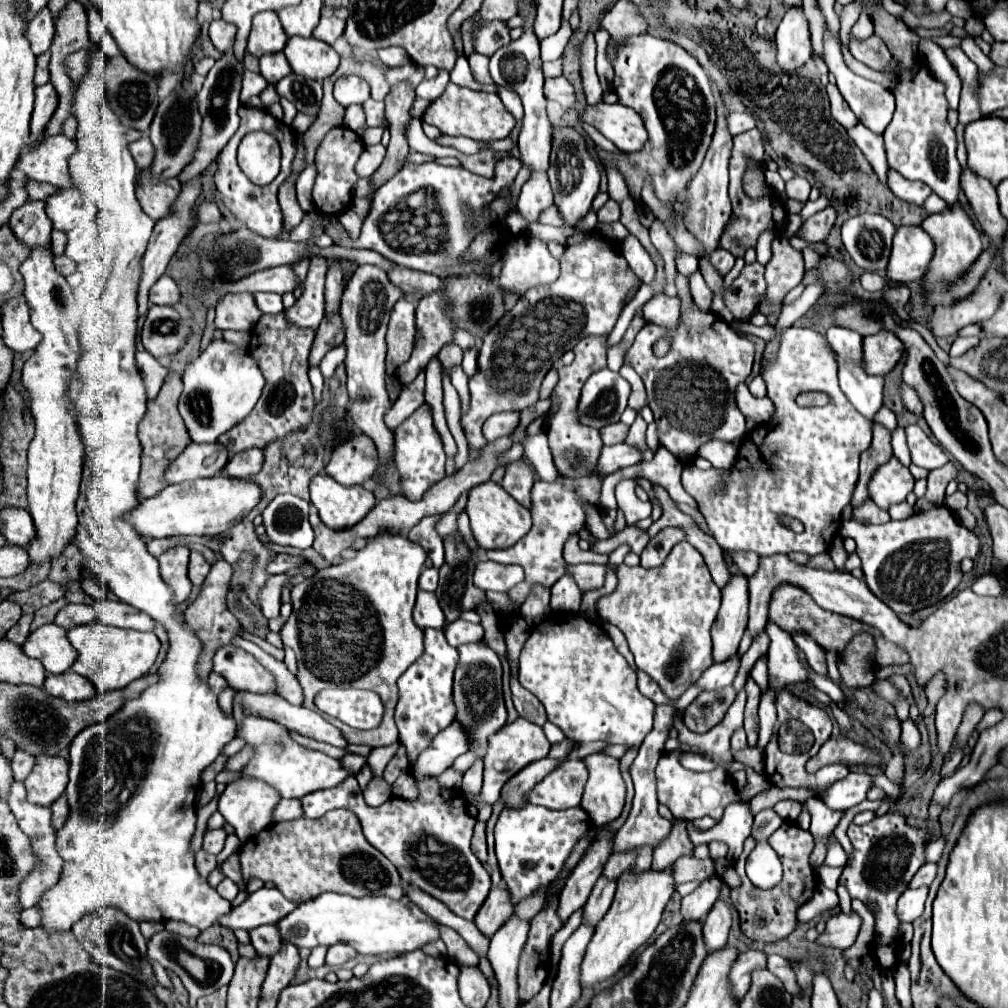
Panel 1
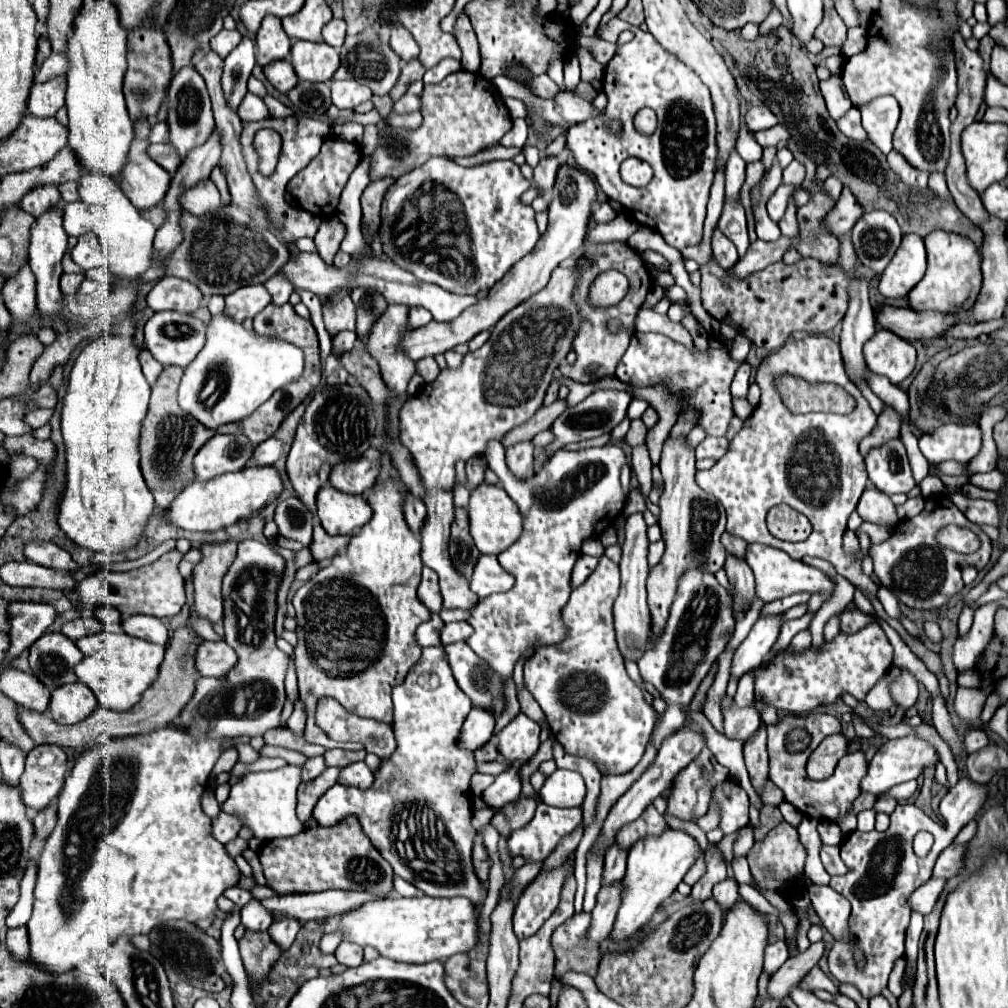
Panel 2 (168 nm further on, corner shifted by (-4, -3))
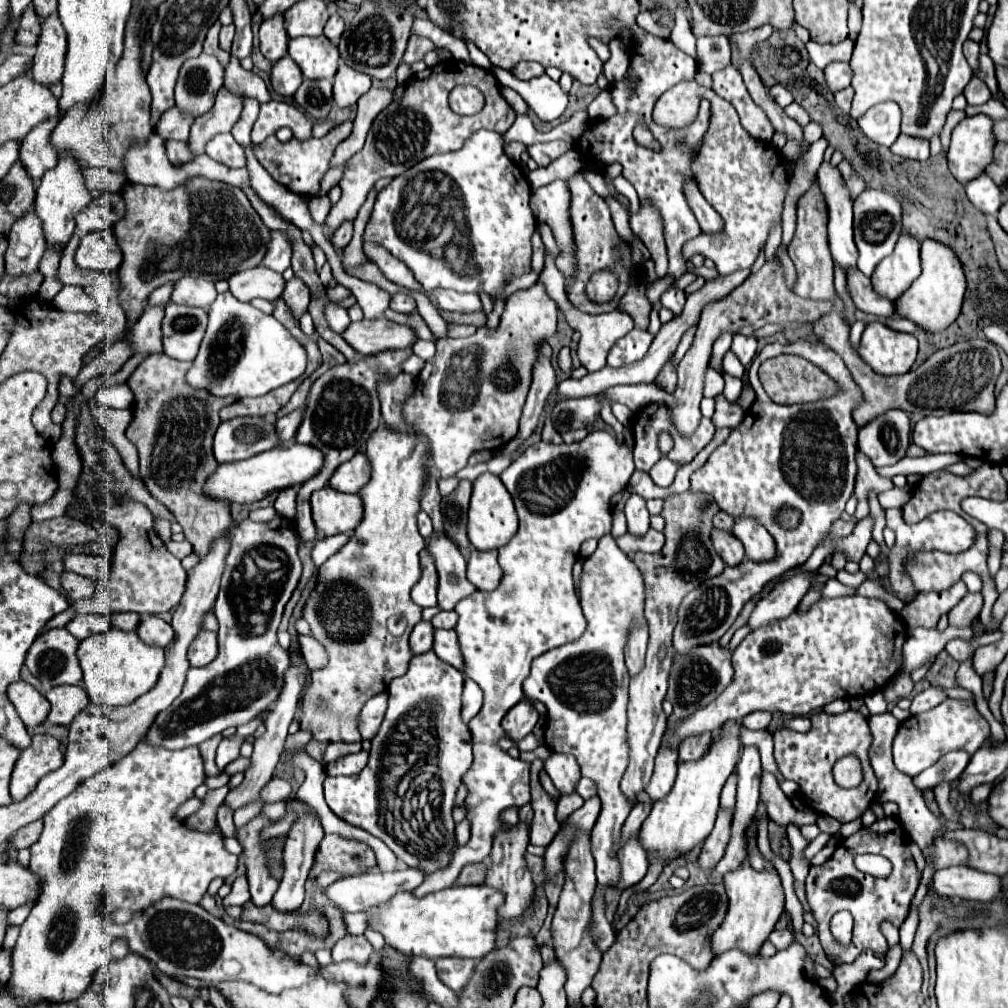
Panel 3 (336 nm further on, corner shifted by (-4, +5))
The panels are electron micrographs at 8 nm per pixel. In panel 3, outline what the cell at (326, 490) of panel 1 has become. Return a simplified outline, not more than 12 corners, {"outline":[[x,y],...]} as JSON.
{"outline":[[313,491],[317,531],[351,533],[361,521],[359,495]]}

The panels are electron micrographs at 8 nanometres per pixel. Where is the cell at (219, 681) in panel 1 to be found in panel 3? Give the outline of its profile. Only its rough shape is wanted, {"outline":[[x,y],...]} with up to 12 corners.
{"outline":[[293,521],[239,523],[189,669],[147,741],[199,745],[275,703],[301,577]]}

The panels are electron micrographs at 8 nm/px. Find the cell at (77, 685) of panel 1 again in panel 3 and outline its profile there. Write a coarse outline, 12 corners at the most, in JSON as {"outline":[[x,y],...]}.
{"outline":[[81,685],[53,687],[47,721],[61,727],[89,705]]}

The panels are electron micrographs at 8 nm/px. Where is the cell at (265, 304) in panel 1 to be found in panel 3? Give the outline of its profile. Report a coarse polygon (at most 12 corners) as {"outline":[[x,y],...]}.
{"outline":[[271,231],[263,265],[283,273],[291,263],[287,235]]}

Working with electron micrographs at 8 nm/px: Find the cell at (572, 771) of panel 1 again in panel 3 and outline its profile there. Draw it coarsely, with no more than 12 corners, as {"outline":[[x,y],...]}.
{"outline":[[551,753],[545,771],[561,795],[581,777],[573,755]]}

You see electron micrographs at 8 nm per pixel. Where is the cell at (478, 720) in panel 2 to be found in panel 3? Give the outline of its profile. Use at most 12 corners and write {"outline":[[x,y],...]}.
{"outline":[[471,679],[463,685],[463,713],[469,723],[479,713],[483,691]]}

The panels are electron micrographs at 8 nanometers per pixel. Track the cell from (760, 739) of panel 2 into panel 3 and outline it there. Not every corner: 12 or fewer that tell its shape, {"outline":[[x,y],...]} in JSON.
{"outline":[[763,773],[761,799],[779,827],[817,821],[785,797],[777,779]]}

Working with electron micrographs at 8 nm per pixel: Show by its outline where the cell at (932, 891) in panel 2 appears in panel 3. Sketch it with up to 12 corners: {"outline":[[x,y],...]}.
{"outline":[[949,867],[933,877],[939,895],[993,901],[1001,879],[971,867]]}

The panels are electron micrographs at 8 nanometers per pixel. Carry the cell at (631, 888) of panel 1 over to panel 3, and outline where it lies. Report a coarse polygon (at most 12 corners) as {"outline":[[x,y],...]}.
{"outline":[[741,721],[703,759],[679,763],[641,827],[649,857],[677,861],[705,841],[735,771]]}

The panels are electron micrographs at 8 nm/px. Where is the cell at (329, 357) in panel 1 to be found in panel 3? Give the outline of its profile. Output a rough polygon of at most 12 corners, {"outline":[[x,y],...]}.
{"outline":[[327,303],[327,323],[343,333],[351,323],[347,309]]}

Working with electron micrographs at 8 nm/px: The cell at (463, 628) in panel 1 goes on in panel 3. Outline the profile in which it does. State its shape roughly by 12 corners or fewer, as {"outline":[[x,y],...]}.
{"outline":[[439,611],[431,625],[437,629],[453,629],[455,611]]}

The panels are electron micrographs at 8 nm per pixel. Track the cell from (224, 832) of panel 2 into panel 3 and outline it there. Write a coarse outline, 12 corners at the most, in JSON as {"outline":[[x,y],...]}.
{"outline":[[289,649],[283,691],[255,739],[243,783],[225,799],[233,811],[261,799],[285,749],[309,675]]}

